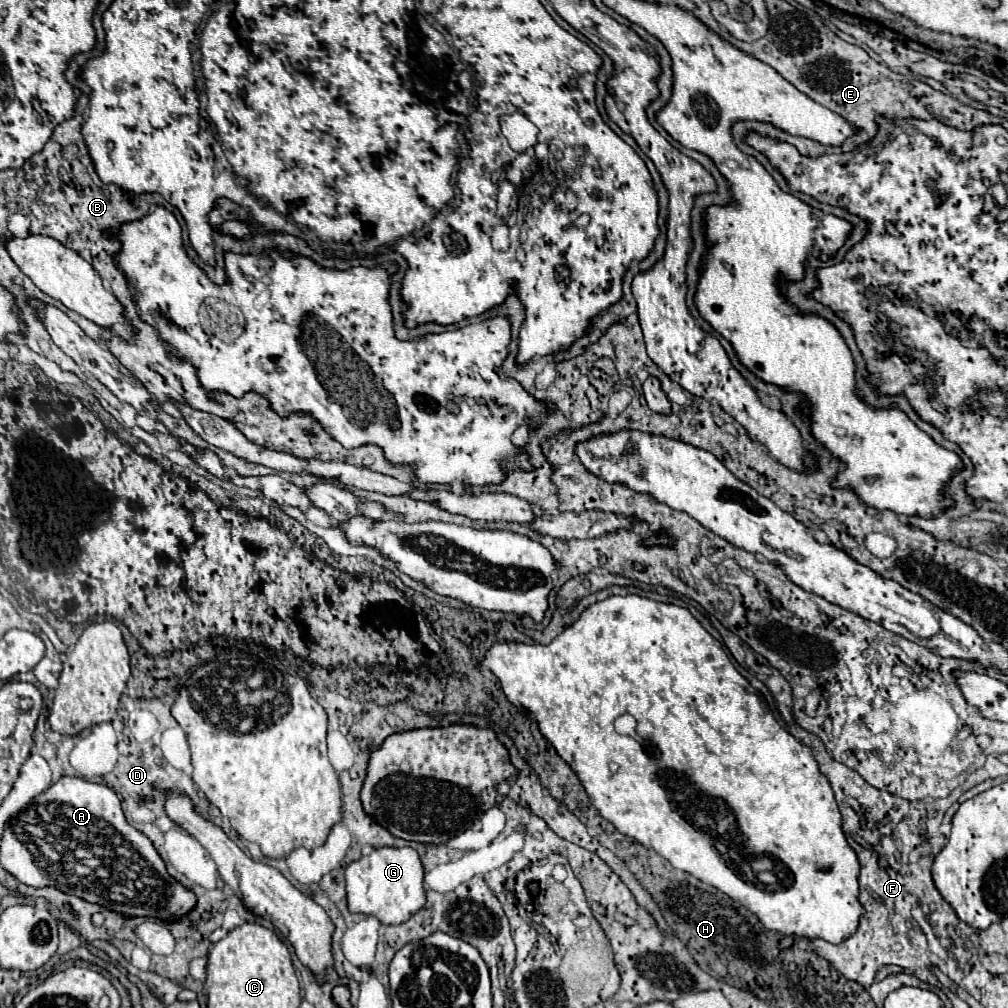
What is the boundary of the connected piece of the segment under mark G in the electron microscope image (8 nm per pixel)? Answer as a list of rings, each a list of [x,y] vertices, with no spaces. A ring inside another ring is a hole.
[[[376,848],[372,854],[348,864],[345,868],[346,898],[350,912],[362,912],[376,916],[382,924],[402,924],[414,916],[426,904],[426,892],[422,886],[424,868],[414,848]]]

